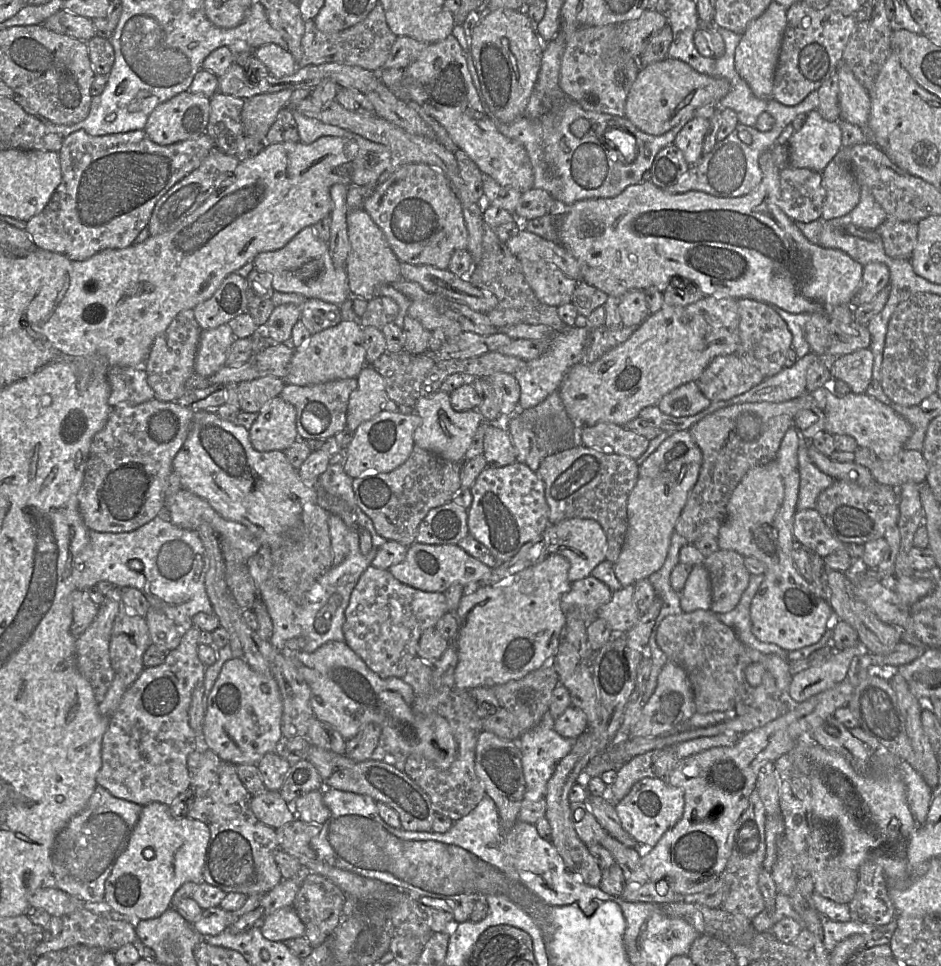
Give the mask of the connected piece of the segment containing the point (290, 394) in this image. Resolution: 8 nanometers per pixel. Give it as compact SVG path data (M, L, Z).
M356 378L333 380L309 386L285 384L280 397L295 407L298 438L324 440L344 430L349 396L357 388L357 384Z

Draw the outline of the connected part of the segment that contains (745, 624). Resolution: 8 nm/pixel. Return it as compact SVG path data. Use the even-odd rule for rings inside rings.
M764 574L751 575L748 587L743 592L738 605L731 612L716 613L716 615L722 623L733 629L736 637L747 647L765 655L776 654L787 659L787 651L776 644L761 642L751 631L751 602L764 578Z

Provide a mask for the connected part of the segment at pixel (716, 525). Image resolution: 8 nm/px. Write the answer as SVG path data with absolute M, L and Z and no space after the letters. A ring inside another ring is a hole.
M820 390L814 393L804 393L798 398L789 401L756 402L733 404L714 411L695 423L688 431L702 452L702 465L697 482L689 493L687 503L675 525L675 532L680 534L689 544L693 544L705 534L717 537L720 527L727 515L727 504L732 492L737 487L749 469L767 464L773 460L780 447L786 431L795 426L796 416L799 412L813 409L824 409L824 401L819 399Z

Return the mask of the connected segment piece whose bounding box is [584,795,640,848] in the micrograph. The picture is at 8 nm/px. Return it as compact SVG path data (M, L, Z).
M589 795L584 802L600 825L614 838L627 847L640 847L623 829L619 816L611 802L601 796Z

